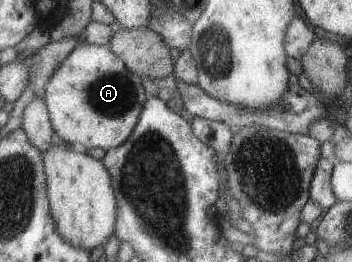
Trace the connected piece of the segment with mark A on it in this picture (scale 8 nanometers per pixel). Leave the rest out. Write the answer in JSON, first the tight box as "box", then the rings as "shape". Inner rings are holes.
{"box":[44,43,148,151],"shape":[[[85,43],[57,68],[47,83],[44,100],[55,136],[78,148],[99,147],[107,151],[129,139],[148,96],[142,77],[131,73],[109,45]]]}

